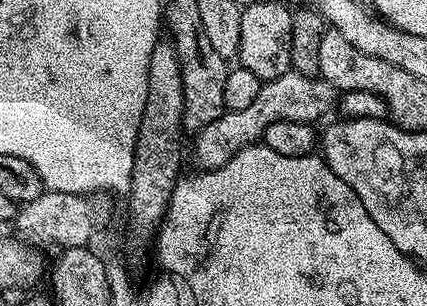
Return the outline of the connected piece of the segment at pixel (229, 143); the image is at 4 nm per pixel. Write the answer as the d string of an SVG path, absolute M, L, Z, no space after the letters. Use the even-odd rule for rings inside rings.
M296 71L284 73L280 78L265 81L257 98L245 110L226 111L204 130L195 133L194 160L201 171L210 171L224 166L240 150L259 143L272 126L272 122L304 122L314 124L321 116L335 111L340 93L326 80L318 76L305 76Z

